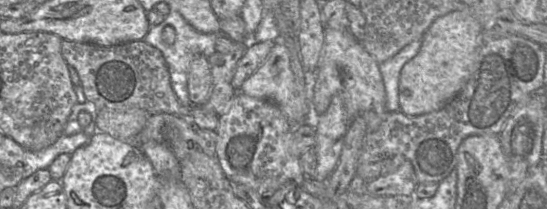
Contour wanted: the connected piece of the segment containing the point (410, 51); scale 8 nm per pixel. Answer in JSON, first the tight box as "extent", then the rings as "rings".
{"extent":[379,41,420,112],"rings":[[[420,41],[412,42],[395,56],[379,64],[379,70],[385,86],[388,110],[396,112],[401,111],[398,99],[400,72],[403,66],[419,52],[419,49]]]}

